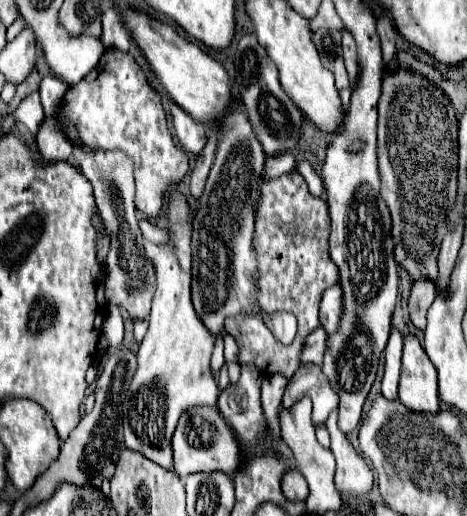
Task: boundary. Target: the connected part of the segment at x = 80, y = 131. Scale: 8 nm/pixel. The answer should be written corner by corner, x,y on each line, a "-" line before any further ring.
109,49
101,57
101,67
103,71
97,71
99,75
87,75
81,83
69,87
59,111
59,121
61,121
59,125
73,143
85,143
91,149
99,147
99,149
125,151
135,161
135,185
137,185
135,205
149,219
155,219
163,207
165,189
171,183
179,183
189,171
189,157
185,155
183,149
175,145
167,127
167,115
161,105
161,95
153,87
149,87
147,77
135,63
135,59
119,49

